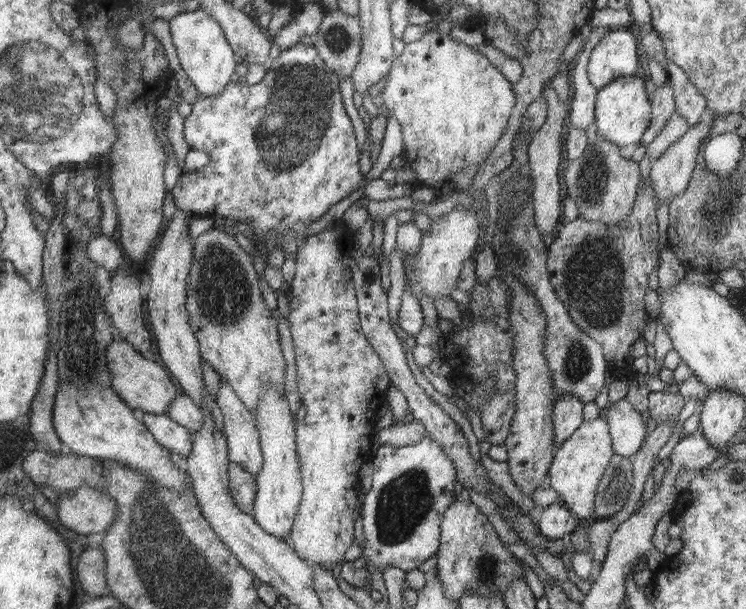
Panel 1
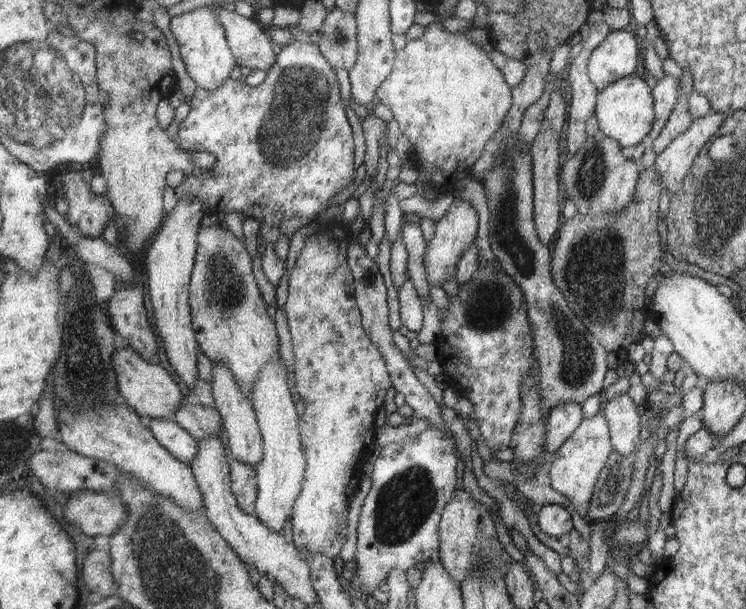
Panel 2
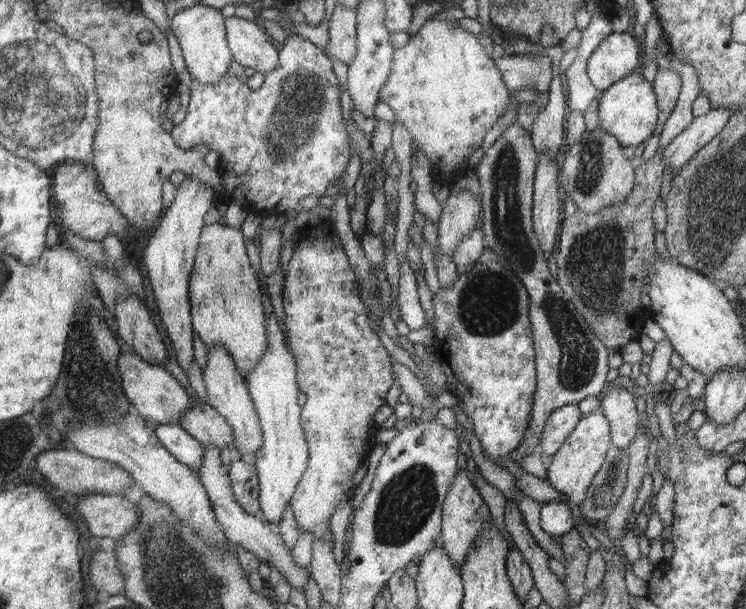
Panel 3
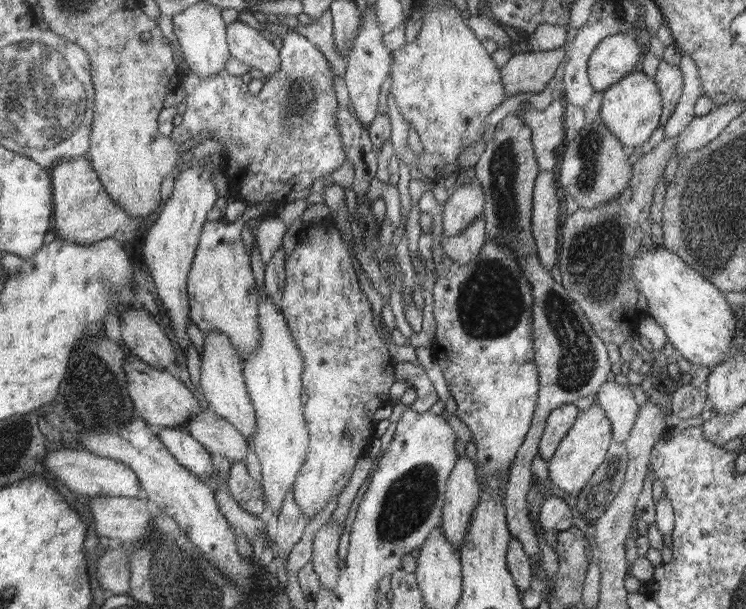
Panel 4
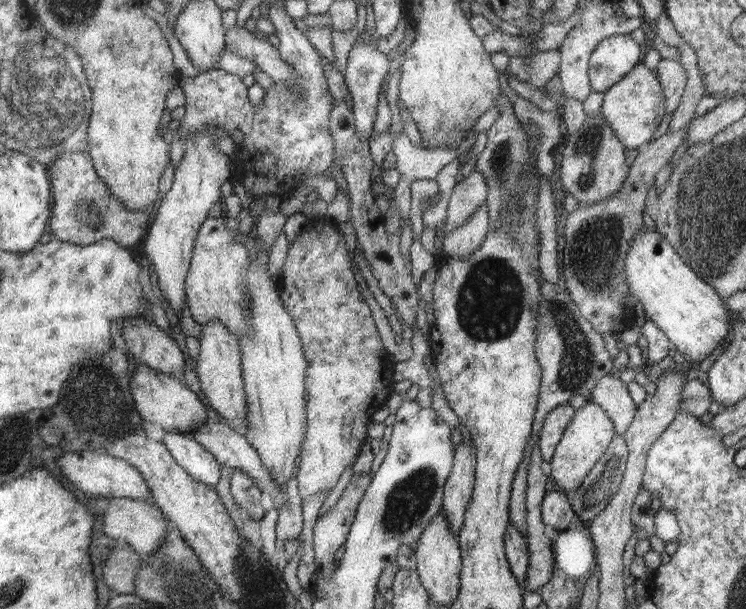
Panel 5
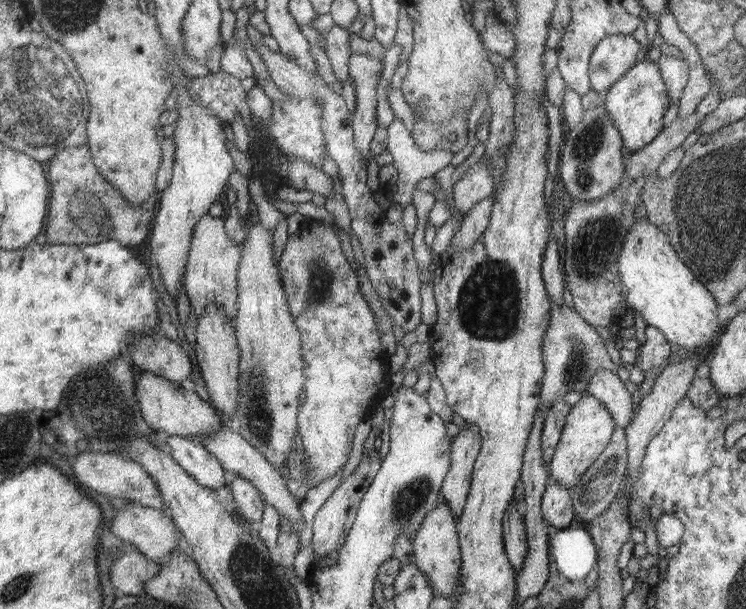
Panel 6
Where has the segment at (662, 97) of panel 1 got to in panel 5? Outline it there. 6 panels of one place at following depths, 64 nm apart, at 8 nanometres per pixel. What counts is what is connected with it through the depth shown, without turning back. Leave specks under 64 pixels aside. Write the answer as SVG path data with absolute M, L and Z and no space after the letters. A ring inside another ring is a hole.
M661 59L656 70L666 94L668 113L677 111L682 103L684 86L688 82L687 69L680 61Z

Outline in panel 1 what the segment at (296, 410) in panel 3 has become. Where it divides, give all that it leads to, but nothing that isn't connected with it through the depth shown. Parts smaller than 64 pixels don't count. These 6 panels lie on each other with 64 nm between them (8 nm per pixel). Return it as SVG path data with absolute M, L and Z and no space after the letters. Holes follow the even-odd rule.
M268 383L268 392L264 394L259 404L259 410L254 412L262 438L262 449L265 462L263 470L256 475L258 494L255 496L252 516L260 527L272 533L272 536L288 540L295 519L299 514L303 496L302 465L299 461L298 445L296 444L296 430L292 410L284 393L280 393L272 383Z

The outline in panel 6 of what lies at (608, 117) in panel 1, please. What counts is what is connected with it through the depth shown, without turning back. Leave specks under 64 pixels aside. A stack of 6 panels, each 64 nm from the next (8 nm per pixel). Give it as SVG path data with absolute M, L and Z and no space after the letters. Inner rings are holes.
M646 57L603 95L604 108L615 126L623 132L624 147L629 151L636 152L647 147L660 135L671 95L668 93L666 82L663 81L662 69L658 63Z

